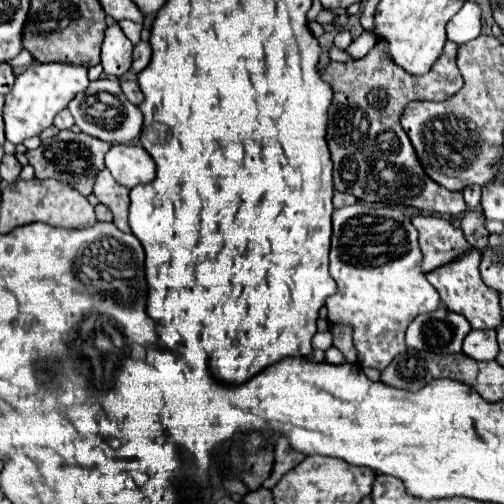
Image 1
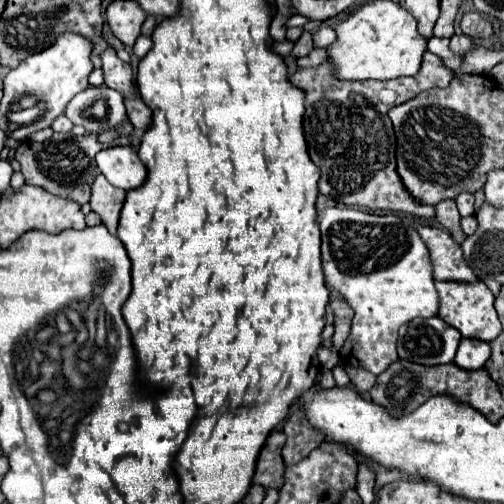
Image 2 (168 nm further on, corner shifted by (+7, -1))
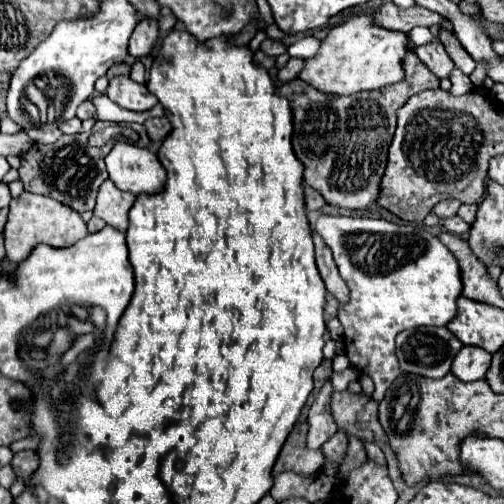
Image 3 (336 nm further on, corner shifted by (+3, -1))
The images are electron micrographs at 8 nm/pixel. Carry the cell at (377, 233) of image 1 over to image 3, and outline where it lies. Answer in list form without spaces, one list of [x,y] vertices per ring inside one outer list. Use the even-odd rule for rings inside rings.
[[[321,214],[315,224],[315,232],[325,240],[333,252],[333,260],[341,278],[351,290],[349,304],[339,308],[339,322],[345,328],[345,354],[351,366],[367,376],[375,384],[373,398],[379,402],[385,396],[389,384],[401,374],[395,356],[395,336],[401,330],[413,326],[445,326],[457,312],[455,300],[461,296],[461,274],[455,256],[437,240],[435,234],[415,224],[395,224],[381,218],[353,218],[353,216],[329,216]]]

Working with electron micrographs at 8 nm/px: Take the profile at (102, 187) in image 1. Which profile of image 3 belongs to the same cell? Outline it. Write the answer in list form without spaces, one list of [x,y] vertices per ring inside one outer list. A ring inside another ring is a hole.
[[[105,180],[97,194],[97,206],[93,214],[105,220],[119,232],[127,230],[127,212],[135,202],[135,194],[119,190],[111,180]]]

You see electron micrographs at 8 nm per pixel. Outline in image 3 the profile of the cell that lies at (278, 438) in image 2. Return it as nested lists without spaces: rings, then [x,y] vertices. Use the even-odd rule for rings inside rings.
[[[303,420],[303,430],[299,424],[299,428],[293,428],[293,432],[287,436],[287,440],[275,460],[273,476],[281,474],[281,472],[295,472],[295,474],[311,476],[323,466],[321,450],[305,448],[305,434],[307,434],[307,422]]]

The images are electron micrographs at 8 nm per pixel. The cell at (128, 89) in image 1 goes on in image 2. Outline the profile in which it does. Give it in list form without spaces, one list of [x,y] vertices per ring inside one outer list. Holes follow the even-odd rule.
[[[129,98],[125,100],[125,106],[127,106],[127,116],[131,124],[145,132],[151,126],[151,110],[143,104],[141,98]]]

